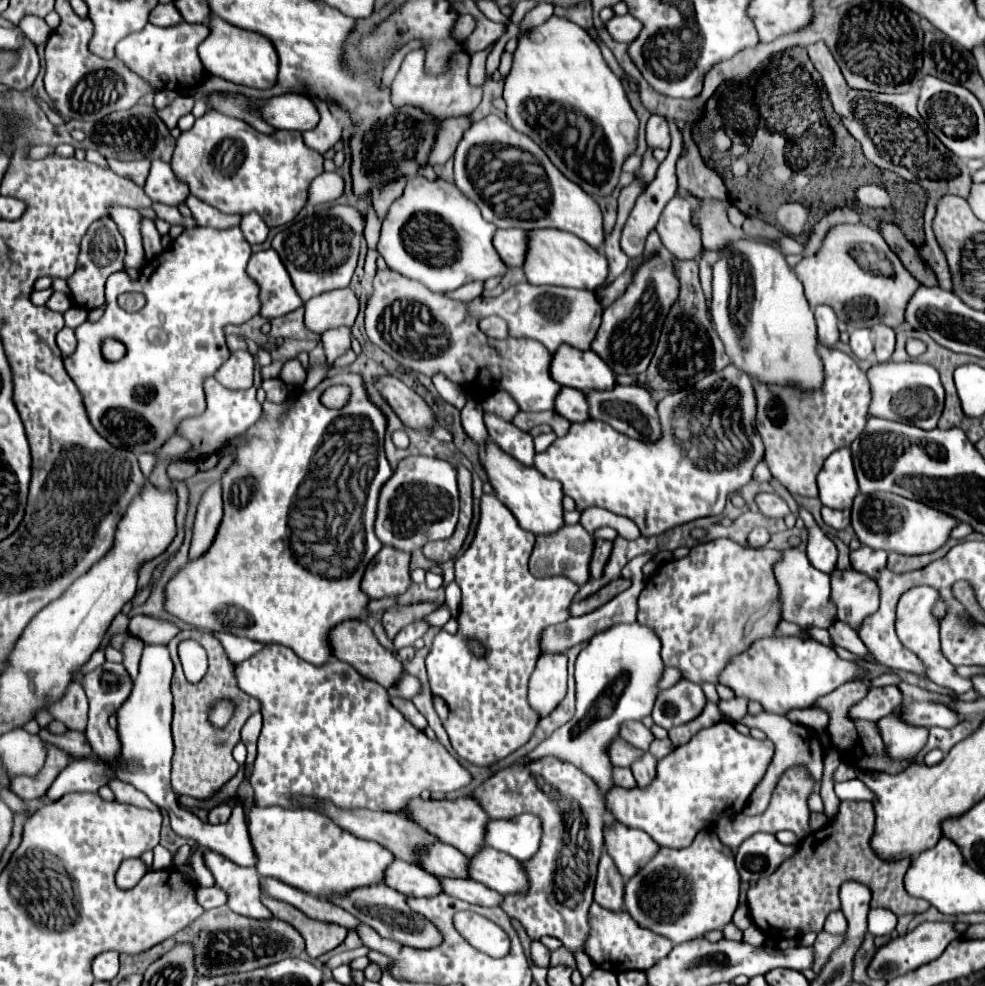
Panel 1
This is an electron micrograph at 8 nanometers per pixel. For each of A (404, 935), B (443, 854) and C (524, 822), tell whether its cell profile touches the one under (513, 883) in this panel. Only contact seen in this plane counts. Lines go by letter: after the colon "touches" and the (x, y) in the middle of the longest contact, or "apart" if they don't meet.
A: apart
B: touches (466, 866)
C: touches (504, 852)

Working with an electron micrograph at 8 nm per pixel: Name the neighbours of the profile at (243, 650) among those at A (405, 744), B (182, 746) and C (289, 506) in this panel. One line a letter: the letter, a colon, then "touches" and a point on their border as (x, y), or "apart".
A: touches (252, 655)
B: touches (225, 649)
C: touches (240, 636)

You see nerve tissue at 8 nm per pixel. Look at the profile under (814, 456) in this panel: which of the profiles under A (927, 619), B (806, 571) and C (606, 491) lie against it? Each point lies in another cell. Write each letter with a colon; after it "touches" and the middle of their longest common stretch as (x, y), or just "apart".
A: apart
B: apart
C: touches (755, 420)

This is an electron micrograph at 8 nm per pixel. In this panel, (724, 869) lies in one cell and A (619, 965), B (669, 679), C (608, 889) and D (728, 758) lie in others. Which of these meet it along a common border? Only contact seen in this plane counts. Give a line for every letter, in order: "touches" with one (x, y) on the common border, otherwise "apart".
A: touches (647, 928)
B: apart
C: touches (623, 894)
D: touches (689, 844)

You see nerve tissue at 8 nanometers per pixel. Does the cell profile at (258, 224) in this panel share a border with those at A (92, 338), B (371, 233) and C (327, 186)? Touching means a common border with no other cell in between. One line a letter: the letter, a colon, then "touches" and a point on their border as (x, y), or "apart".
A: touches (243, 236)
B: apart
C: apart

